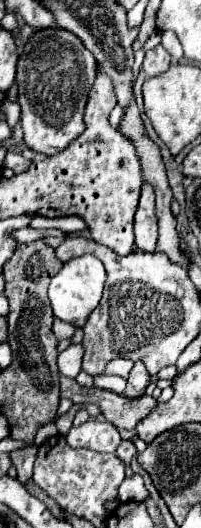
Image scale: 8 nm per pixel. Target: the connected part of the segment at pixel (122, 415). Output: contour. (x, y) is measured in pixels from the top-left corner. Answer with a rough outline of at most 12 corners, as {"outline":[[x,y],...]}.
{"outline":[[61,377],[61,397],[97,403],[117,429],[135,429],[157,405]]}

